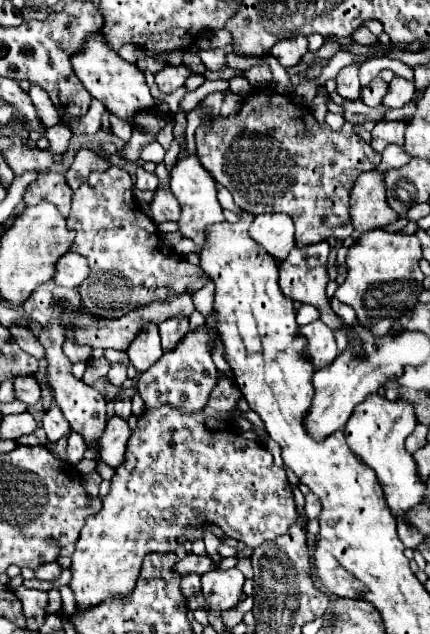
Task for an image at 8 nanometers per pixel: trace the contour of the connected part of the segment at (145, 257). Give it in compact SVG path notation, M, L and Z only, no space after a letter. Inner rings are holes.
M110 167L104 173L92 173L72 195L68 227L76 231L76 239L70 251L84 255L90 263L90 275L78 289L84 309L100 317L120 317L156 297L164 297L168 289L194 293L208 281L200 267L190 265L162 245L156 223L140 211L132 189L128 171Z

